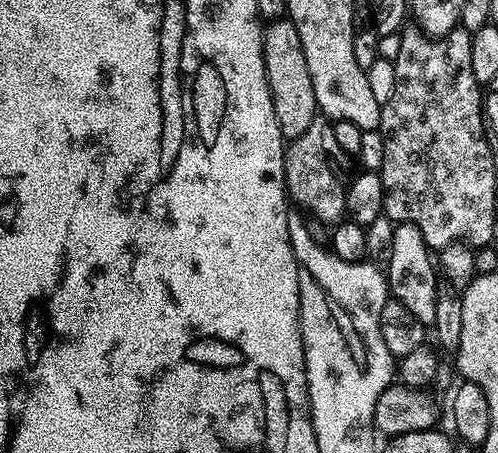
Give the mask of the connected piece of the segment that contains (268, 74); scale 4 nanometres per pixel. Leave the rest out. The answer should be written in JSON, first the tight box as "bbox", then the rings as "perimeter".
{"bbox":[261,16,319,140],"perimeter":[[[287,16],[270,21],[264,27],[261,36],[263,48],[263,64],[265,65],[265,79],[271,92],[271,104],[275,108],[275,120],[279,124],[282,138],[292,140],[303,136],[313,122],[318,121],[319,111],[315,100],[315,87],[311,85],[311,72],[307,68],[307,56],[303,56],[303,43],[299,41],[299,32],[295,24]]]}

